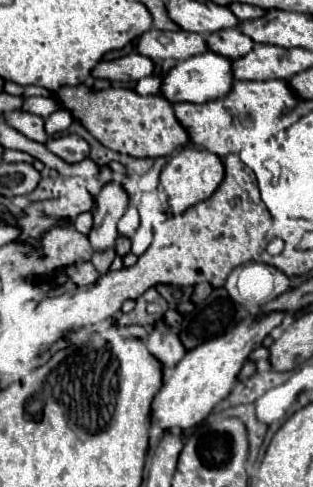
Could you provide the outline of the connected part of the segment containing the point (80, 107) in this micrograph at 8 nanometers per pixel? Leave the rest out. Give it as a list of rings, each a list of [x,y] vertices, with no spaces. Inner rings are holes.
[[[63,85],[53,91],[53,97],[61,101],[75,121],[79,121],[101,145],[111,151],[125,153],[131,157],[165,157],[179,145],[189,141],[185,129],[177,125],[173,107],[165,97],[159,95],[139,95],[131,89],[101,89],[95,91],[89,85]]]

